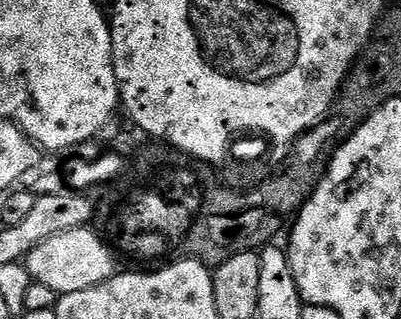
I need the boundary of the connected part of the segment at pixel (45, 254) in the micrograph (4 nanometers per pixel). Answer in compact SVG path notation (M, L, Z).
M84 227L45 239L45 243L41 243L25 259L32 278L38 284L52 289L57 295L62 295L92 289L110 277L116 276L116 254L109 248L108 242L100 234L99 238L93 230L94 228Z

